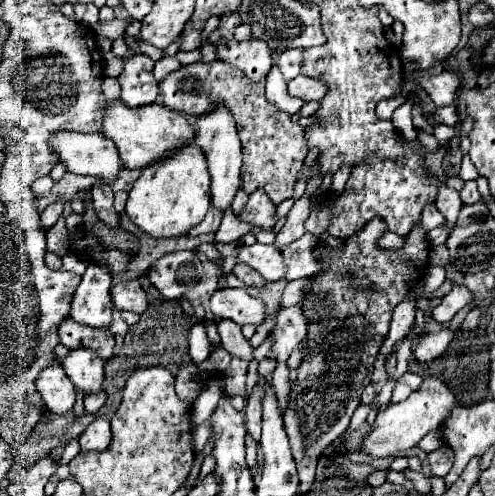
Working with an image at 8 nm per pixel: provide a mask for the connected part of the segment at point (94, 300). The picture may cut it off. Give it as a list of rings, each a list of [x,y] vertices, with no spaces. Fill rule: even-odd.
[[[89,264],[74,292],[70,316],[80,324],[92,324],[92,328],[110,328],[114,307],[111,283],[110,273],[105,268]]]

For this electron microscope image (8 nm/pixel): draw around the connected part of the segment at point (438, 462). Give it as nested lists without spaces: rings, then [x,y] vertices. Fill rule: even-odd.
[[[446,444],[428,454],[428,464],[430,464],[434,476],[444,478],[444,476],[450,472],[452,462],[454,462],[454,454],[452,454],[450,446],[446,446]]]

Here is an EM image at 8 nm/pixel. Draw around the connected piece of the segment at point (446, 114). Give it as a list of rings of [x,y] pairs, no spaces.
[[[455,105],[438,108],[435,114],[428,119],[428,122],[431,124],[441,122],[448,126],[454,127],[459,121],[458,112],[455,110],[457,110],[457,107]]]

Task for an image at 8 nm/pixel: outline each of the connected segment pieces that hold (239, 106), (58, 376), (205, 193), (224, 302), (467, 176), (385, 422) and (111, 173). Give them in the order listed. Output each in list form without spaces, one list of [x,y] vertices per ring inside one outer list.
[[[214,60],[210,64],[198,62],[182,66],[180,70],[168,74],[164,82],[160,82],[160,102],[164,102],[164,106],[170,110],[190,116],[204,116],[218,104],[228,106],[242,142],[244,190],[252,194],[254,190],[262,188],[272,204],[278,206],[280,202],[294,198],[296,174],[308,154],[308,144],[304,138],[304,128],[294,124],[288,112],[278,110],[266,100],[264,86],[266,78],[260,82],[250,82],[240,68],[234,68],[222,60]]]
[[[52,364],[40,372],[36,378],[36,390],[50,412],[66,414],[74,406],[76,390],[60,364]]]
[[[186,146],[176,150],[170,158],[164,162],[156,162],[148,168],[142,170],[142,176],[134,182],[134,188],[128,194],[126,202],[126,214],[128,218],[148,236],[152,238],[178,238],[188,234],[194,226],[198,226],[206,212],[210,208],[210,176],[208,176],[208,166],[204,162],[204,152],[196,146]]]
[[[242,288],[218,290],[210,300],[210,308],[214,316],[234,320],[238,326],[244,326],[244,324],[260,326],[266,316],[264,302],[260,298],[250,296]]]
[[[465,155],[462,159],[461,168],[459,172],[460,178],[463,179],[465,182],[469,180],[476,180],[476,178],[479,176],[479,173],[478,175],[477,173],[478,171],[471,162],[470,157],[468,155]]]
[[[428,376],[418,392],[412,392],[404,402],[390,404],[386,410],[382,410],[370,426],[370,432],[358,446],[372,458],[396,458],[398,452],[416,446],[428,432],[438,430],[440,422],[448,416],[448,410],[452,406],[454,394],[446,388],[446,384],[434,376]]]
[[[58,132],[50,144],[60,154],[68,172],[74,174],[98,176],[110,184],[124,168],[114,142],[108,142],[104,134]]]

